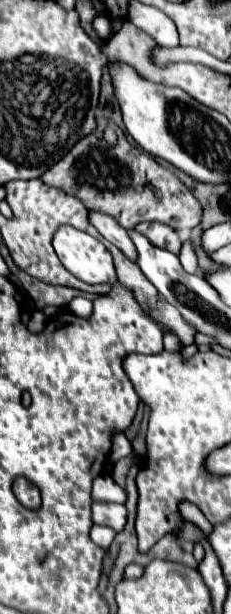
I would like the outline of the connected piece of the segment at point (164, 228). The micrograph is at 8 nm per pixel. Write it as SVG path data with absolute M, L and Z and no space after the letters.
M141 222L135 228L137 228L137 232L149 236L149 240L153 240L153 244L157 244L159 248L165 248L173 254L179 254L181 240L171 226L161 224L161 222Z

